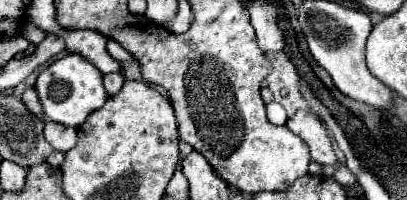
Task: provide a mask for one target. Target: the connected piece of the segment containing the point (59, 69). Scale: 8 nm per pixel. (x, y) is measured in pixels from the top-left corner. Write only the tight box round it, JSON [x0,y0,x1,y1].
[35,53,107,129]

